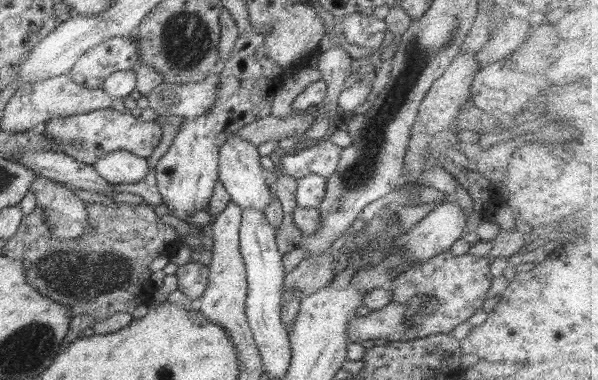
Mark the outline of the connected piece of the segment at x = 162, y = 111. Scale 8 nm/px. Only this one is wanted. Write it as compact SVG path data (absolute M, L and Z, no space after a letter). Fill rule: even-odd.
M218 70L198 83L164 83L157 85L146 97L158 116L180 116L185 120L200 117L215 105L219 92Z

